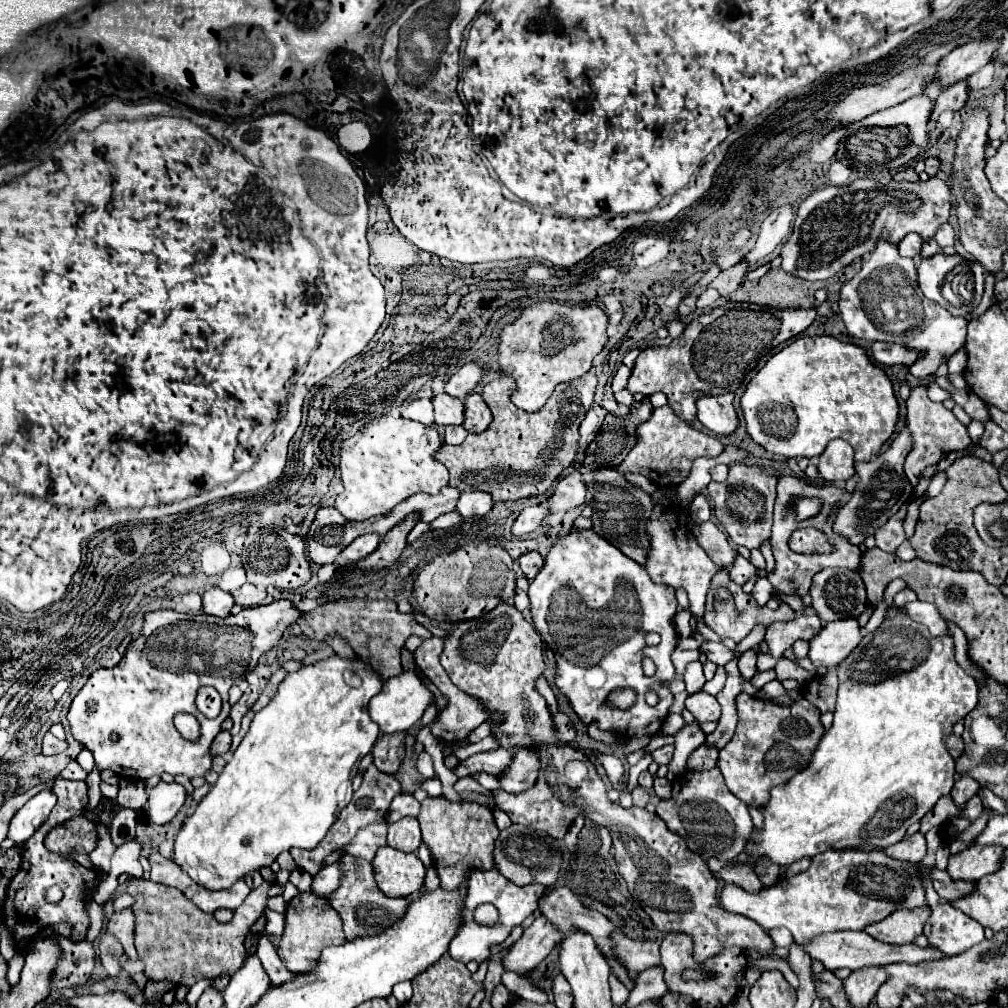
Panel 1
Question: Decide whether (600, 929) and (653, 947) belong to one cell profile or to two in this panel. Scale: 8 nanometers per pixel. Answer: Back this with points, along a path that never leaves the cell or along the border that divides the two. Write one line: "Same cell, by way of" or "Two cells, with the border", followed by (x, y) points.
Two cells, with the border (616, 929), (611, 935), (614, 957), (621, 963), (621, 966), (625, 967), (628, 975), (635, 978)

